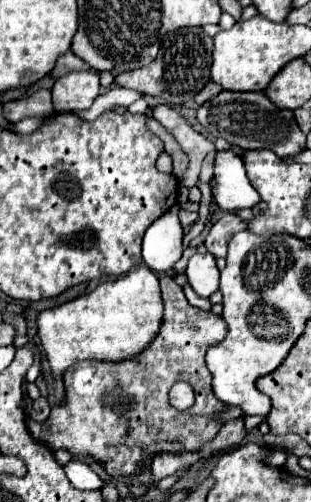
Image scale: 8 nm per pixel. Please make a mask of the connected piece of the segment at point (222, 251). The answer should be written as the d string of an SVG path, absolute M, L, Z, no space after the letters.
M226 213L212 225L204 243L214 257L226 257L226 249L232 235L244 229L246 229L246 221L242 221L236 213Z

